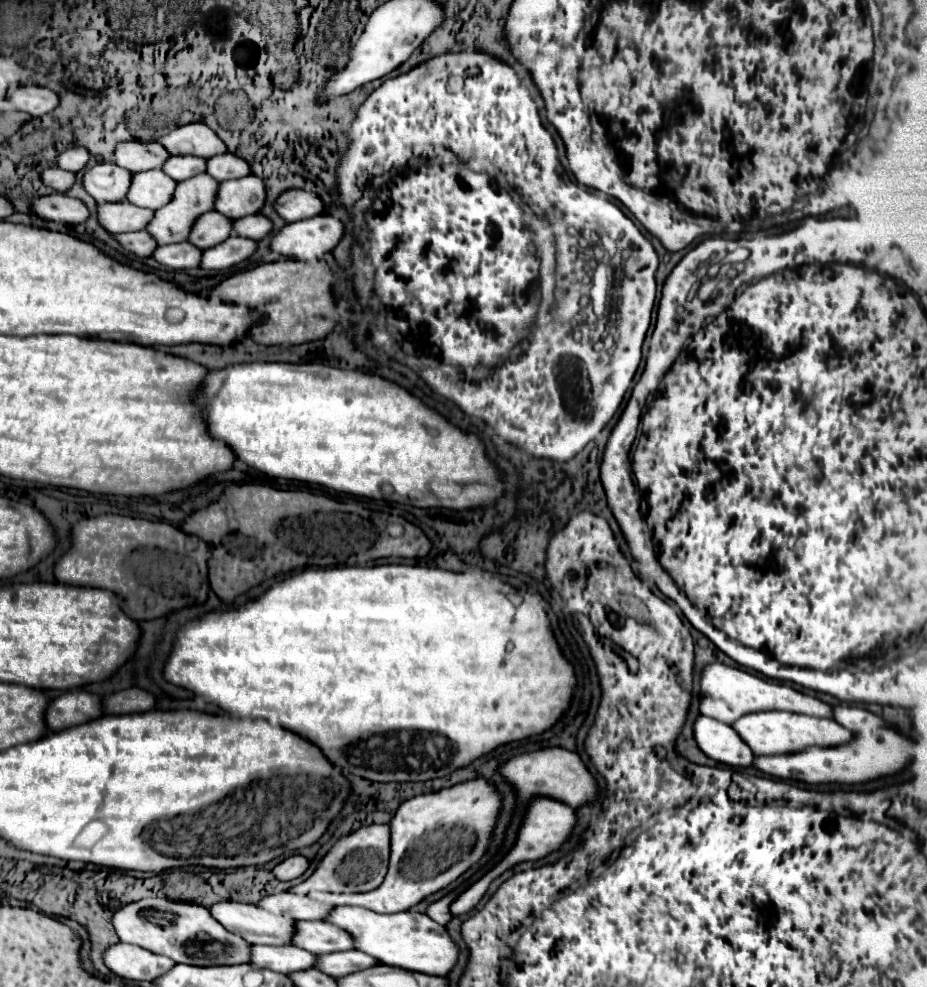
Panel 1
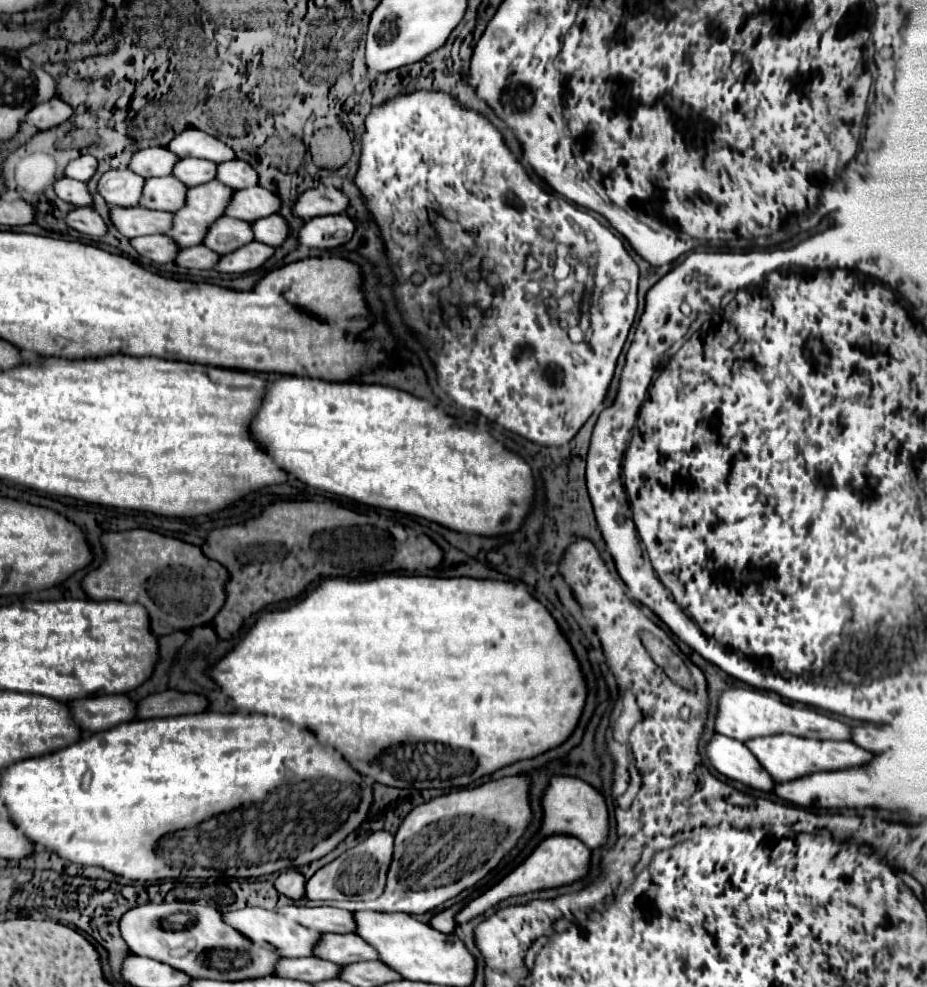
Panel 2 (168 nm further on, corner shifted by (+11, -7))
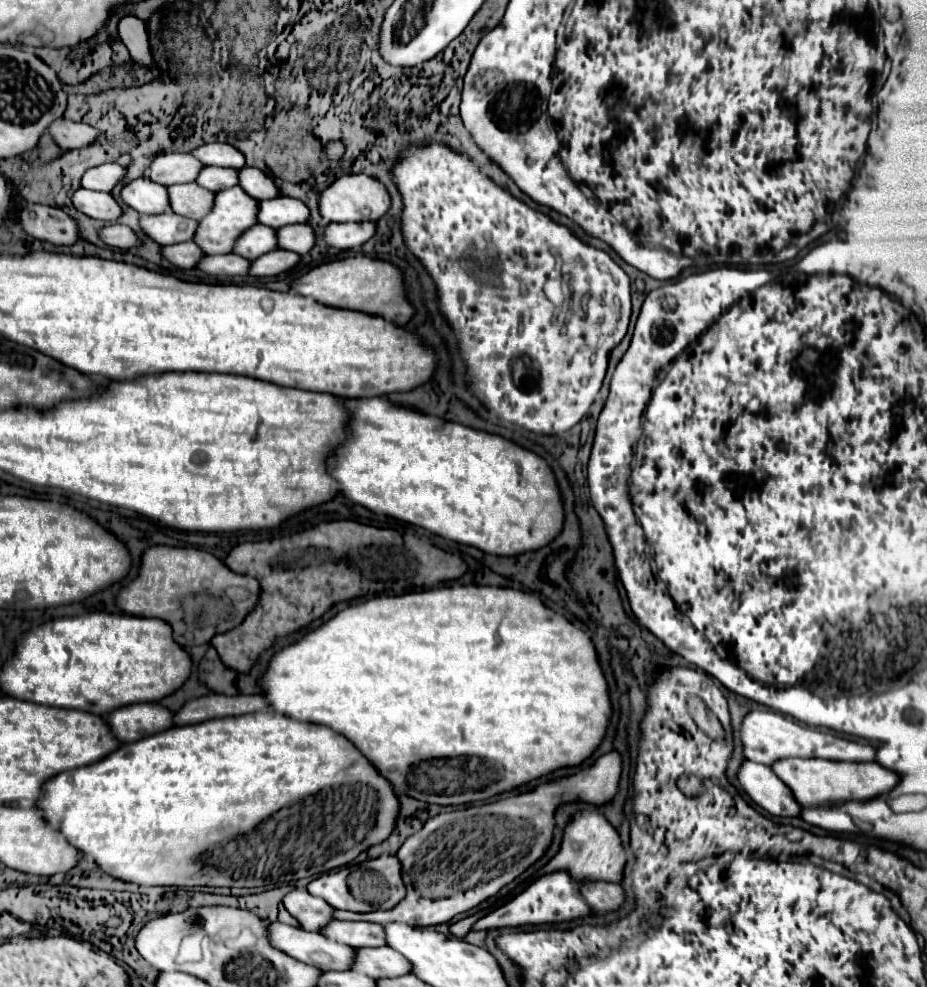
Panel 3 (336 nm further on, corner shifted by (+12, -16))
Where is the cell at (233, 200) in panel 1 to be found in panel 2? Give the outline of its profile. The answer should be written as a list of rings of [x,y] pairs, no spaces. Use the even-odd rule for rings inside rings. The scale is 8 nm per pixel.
[[[255,185],[249,189],[233,191],[233,195],[225,207],[225,215],[251,223],[251,221],[257,221],[261,217],[277,213],[279,205],[281,205],[281,201],[277,195]]]

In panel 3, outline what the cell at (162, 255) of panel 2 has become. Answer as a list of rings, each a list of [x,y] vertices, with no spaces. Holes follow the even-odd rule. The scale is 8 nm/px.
[[[194,240],[182,242],[182,244],[164,246],[164,248],[162,248],[162,254],[164,254],[172,264],[176,264],[178,268],[194,268],[194,266],[204,258],[202,248],[200,248]]]

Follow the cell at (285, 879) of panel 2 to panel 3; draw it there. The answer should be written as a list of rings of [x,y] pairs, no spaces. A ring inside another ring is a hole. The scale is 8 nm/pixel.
[[[306,890],[290,892],[284,898],[284,906],[300,922],[300,926],[310,932],[320,932],[334,920],[334,908]]]

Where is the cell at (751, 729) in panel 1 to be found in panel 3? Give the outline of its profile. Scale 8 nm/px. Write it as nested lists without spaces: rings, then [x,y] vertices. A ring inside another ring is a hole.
[[[786,758],[772,766],[774,774],[794,792],[794,798],[804,804],[840,804],[840,800],[868,800],[868,796],[884,796],[900,776],[876,762],[830,762],[818,758]]]

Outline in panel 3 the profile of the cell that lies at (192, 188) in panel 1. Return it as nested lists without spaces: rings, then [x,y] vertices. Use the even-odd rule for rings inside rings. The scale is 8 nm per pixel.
[[[240,186],[218,192],[212,212],[198,224],[198,230],[196,230],[196,236],[194,236],[196,244],[208,254],[228,254],[228,252],[232,252],[238,236],[246,228],[252,228],[256,224],[256,208],[258,208],[258,202],[252,196],[248,196]]]

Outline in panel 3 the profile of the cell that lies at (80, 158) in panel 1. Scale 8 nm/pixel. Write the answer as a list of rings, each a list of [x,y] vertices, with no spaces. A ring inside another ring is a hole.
[[[102,164],[96,168],[90,168],[82,176],[82,188],[88,190],[100,190],[100,192],[112,192],[120,182],[124,182],[126,168],[120,164]]]

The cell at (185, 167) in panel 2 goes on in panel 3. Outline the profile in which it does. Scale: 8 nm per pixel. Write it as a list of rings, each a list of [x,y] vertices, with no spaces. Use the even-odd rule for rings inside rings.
[[[206,166],[196,180],[200,186],[212,190],[212,192],[220,192],[224,188],[232,188],[236,186],[238,180],[238,170],[234,168],[218,168],[218,166]]]

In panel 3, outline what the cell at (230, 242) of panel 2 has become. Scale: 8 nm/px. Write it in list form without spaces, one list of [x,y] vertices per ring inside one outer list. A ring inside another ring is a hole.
[[[256,224],[252,228],[248,228],[236,242],[234,252],[248,258],[248,260],[256,260],[258,256],[264,256],[272,250],[276,250],[276,230]]]

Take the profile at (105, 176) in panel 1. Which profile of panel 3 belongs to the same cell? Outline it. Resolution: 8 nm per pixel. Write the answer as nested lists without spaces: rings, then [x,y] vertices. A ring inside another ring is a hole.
[[[148,178],[132,180],[124,186],[122,198],[128,206],[140,214],[162,214],[168,212],[168,188]]]

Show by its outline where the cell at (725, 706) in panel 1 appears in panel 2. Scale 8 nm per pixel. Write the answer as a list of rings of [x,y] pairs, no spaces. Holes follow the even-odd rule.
[[[725,687],[721,691],[715,713],[715,731],[743,743],[745,739],[753,739],[759,735],[775,735],[775,733],[791,733],[811,739],[851,739],[851,729],[837,719],[821,715],[811,707],[799,703],[785,703],[769,693],[757,689],[745,689],[745,687]]]

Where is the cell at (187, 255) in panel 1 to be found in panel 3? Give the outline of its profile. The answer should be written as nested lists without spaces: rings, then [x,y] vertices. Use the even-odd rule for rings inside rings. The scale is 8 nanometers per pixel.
[[[224,254],[224,256],[204,256],[198,268],[214,276],[246,276],[250,264],[252,262],[244,260],[240,254]]]

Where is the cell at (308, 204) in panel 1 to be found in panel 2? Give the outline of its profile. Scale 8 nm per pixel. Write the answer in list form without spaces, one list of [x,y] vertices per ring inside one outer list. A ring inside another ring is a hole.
[[[309,189],[301,193],[293,205],[293,215],[309,221],[313,217],[321,215],[333,215],[333,213],[343,213],[347,207],[347,197],[337,191],[337,189]]]

